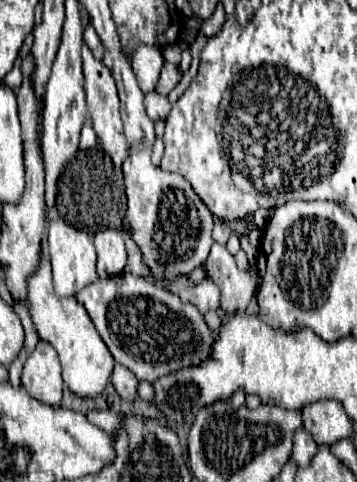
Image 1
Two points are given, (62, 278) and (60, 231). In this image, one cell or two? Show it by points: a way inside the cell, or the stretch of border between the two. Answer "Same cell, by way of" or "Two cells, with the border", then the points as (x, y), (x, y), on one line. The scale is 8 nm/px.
Same cell, by way of (64, 264)

